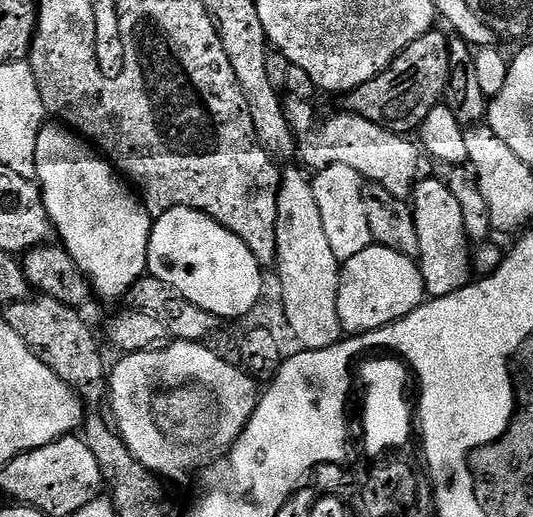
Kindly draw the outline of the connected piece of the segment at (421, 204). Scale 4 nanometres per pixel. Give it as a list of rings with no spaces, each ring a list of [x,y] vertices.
[[[424,178],[412,190],[411,206],[417,227],[417,263],[423,277],[424,292],[433,299],[457,292],[470,282],[469,275],[473,271],[471,243],[467,239],[457,197],[441,179]]]

